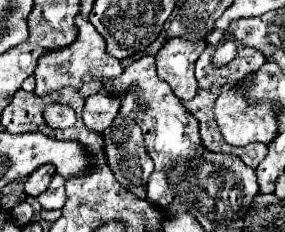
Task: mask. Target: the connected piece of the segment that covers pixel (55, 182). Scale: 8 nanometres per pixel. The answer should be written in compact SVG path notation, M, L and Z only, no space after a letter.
M55 174L49 188L41 196L37 196L37 200L43 208L49 208L49 210L51 208L63 208L65 200L67 200L67 196L65 196L65 178Z

